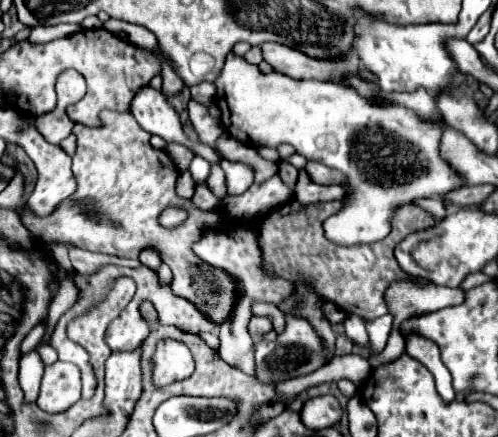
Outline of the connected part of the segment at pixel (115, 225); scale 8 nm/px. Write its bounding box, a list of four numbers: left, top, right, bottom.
[21,112,237,322]

